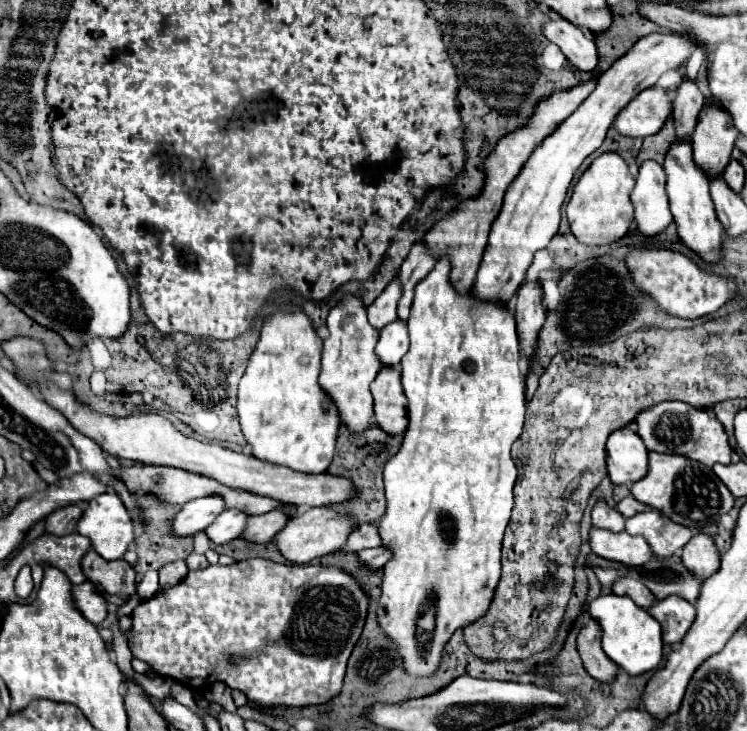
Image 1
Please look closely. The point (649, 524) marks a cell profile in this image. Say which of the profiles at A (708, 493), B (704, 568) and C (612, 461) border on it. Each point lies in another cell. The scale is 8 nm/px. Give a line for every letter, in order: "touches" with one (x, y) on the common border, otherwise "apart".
A: touches (672, 519)
B: touches (687, 541)
C: apart

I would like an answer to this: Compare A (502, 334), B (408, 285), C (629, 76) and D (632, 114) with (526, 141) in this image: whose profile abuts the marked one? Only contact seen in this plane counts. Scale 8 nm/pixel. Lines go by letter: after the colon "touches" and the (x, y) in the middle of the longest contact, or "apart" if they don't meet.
A: touches (449, 279)
B: touches (427, 251)
C: touches (516, 177)
D: apart

